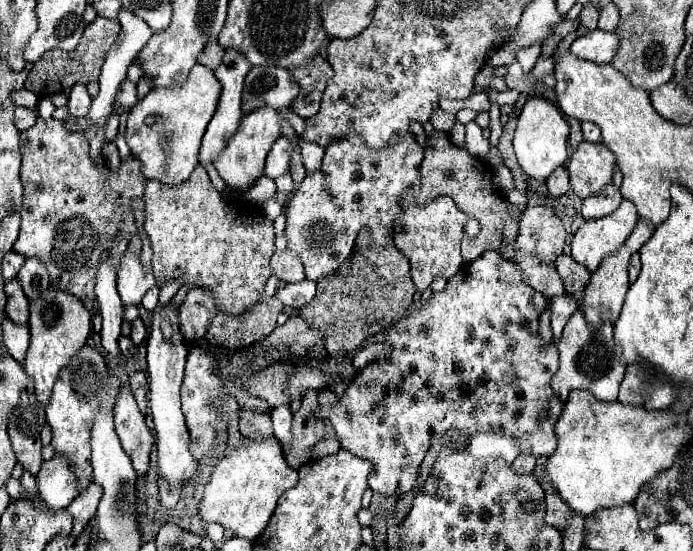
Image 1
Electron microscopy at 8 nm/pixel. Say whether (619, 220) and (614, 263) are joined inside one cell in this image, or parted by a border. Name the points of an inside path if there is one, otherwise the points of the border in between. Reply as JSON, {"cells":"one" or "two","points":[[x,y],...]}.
{"cells":"two","points":[[591,272],[596,272],[596,269],[599,269],[604,257],[607,257],[610,253],[615,253],[624,245],[635,229],[639,218]]}

